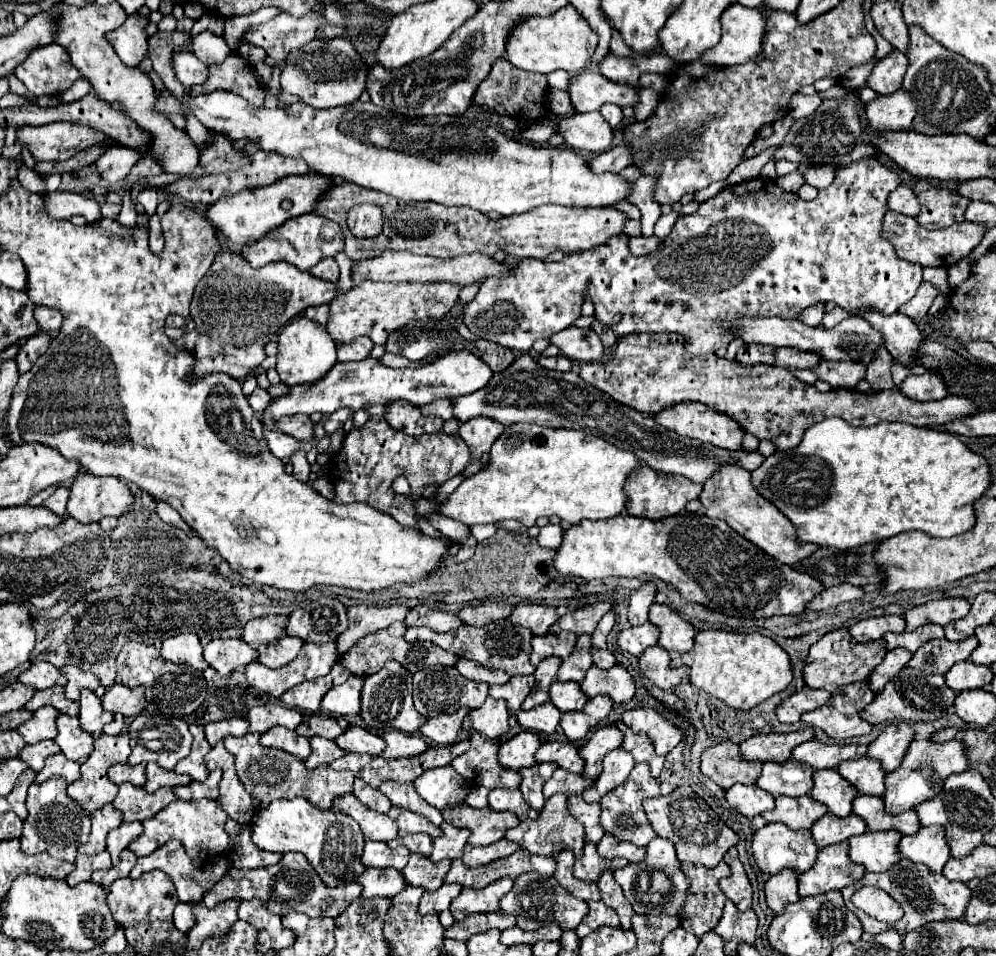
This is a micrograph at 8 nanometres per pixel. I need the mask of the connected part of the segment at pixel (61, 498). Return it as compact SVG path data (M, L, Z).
M59 487L47 501L43 501L43 507L51 509L57 515L65 515L65 501L67 501L67 487Z

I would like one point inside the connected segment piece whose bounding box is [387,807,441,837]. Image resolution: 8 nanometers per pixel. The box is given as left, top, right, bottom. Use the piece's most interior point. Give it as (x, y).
(409, 822)

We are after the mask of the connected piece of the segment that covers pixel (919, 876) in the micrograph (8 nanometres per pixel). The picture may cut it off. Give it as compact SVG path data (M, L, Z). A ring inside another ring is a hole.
M901 859L897 865L893 865L889 871L883 873L867 873L861 881L861 887L875 885L885 889L905 911L903 919L897 921L897 931L907 933L921 925L927 925L931 921L949 921L949 919L961 919L969 899L971 889L961 881L949 881L943 873L931 873L925 865L913 863L909 859Z

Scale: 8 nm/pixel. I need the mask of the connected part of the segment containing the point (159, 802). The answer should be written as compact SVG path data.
M123 783L119 785L119 793L113 805L123 813L123 821L145 821L155 817L165 805L175 799L177 797L169 787L163 787L155 793L147 793L143 787Z

